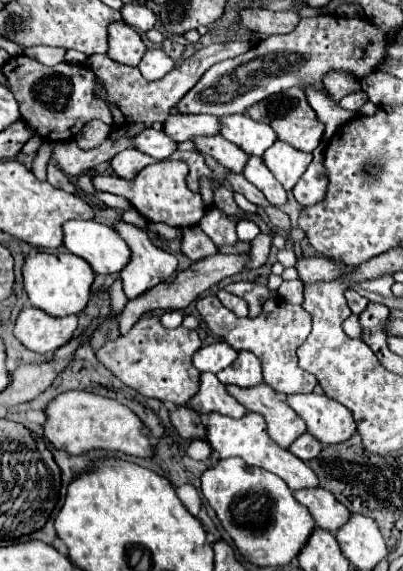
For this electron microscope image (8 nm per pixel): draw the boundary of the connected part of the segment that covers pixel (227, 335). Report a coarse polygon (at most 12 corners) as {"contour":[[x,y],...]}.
{"contour":[[217,296],[197,310],[233,350],[253,352],[281,394],[307,394],[317,378],[297,364],[311,332],[303,306],[271,298],[237,318]]}

